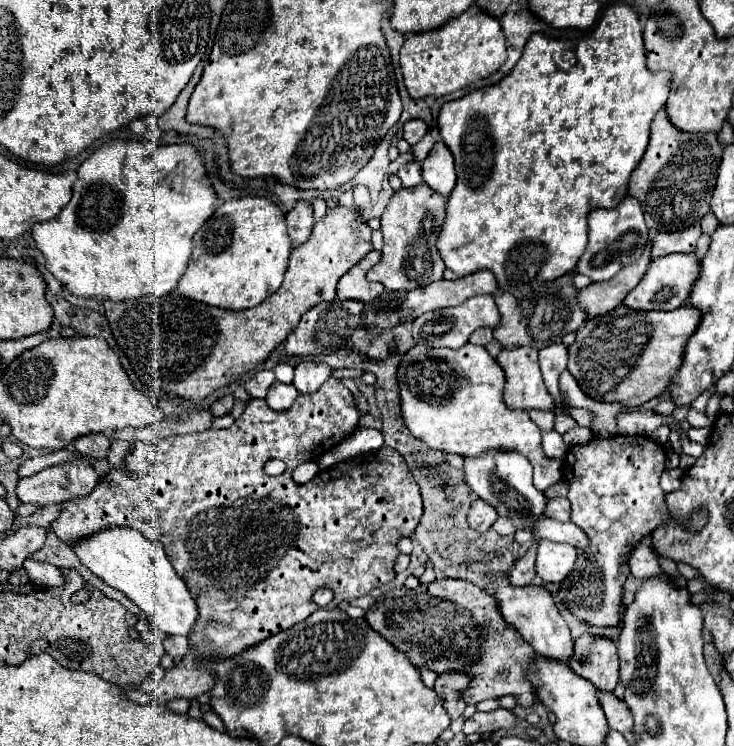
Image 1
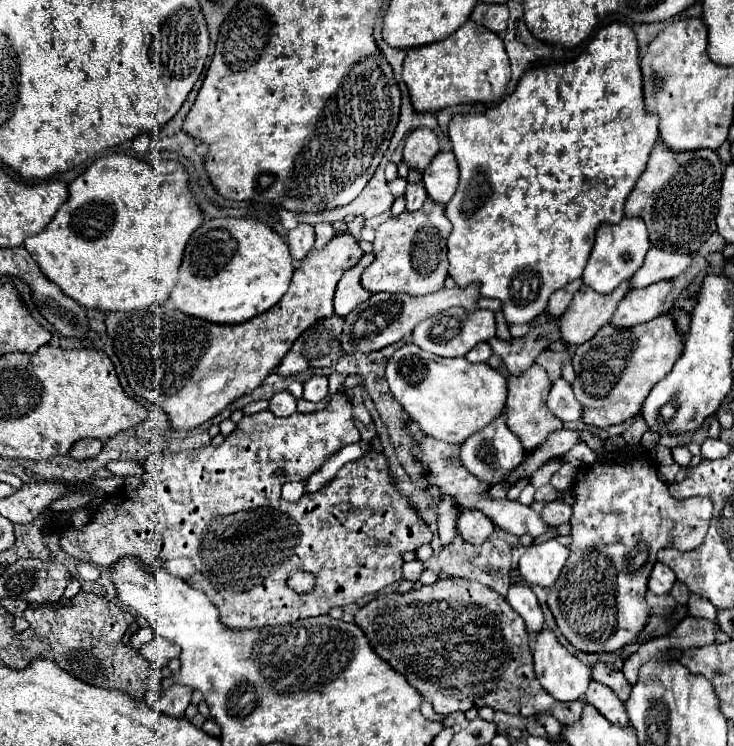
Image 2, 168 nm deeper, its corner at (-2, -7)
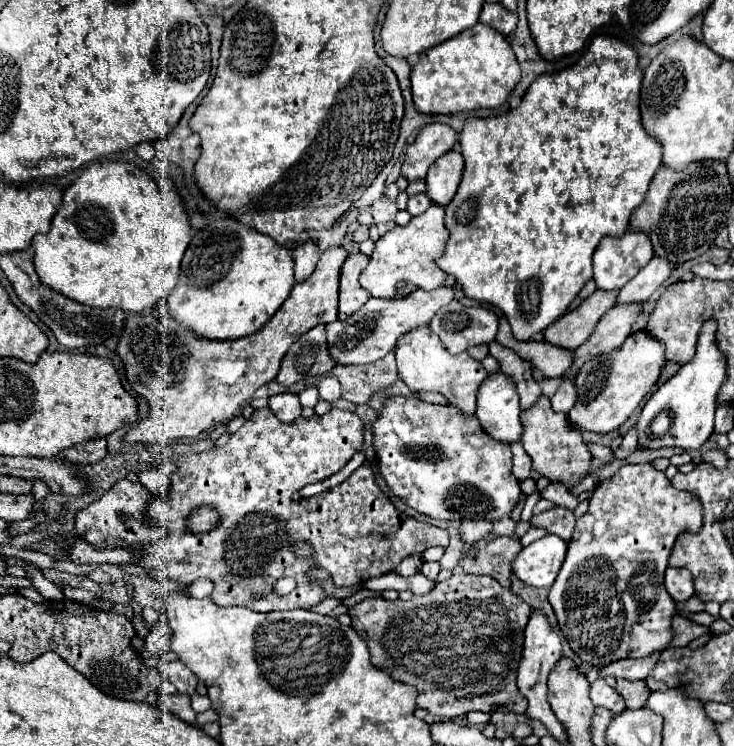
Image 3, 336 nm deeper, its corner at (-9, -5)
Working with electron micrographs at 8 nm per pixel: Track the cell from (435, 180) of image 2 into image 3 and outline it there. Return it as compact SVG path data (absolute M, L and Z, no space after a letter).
M455 149L445 153L431 165L425 181L427 181L427 195L431 197L433 203L445 207L453 199L463 177L463 169L465 169L463 155Z

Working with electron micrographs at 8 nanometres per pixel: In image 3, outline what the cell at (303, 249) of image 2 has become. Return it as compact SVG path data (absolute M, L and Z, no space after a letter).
M305 241L305 243L297 245L297 249L293 251L295 281L305 281L313 273L315 265L319 261L319 255L321 255L321 251L313 241Z

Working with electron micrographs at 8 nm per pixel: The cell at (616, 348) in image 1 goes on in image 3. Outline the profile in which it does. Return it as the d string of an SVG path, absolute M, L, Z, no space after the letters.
M645 329L631 333L619 349L595 355L579 369L579 375L575 377L579 401L569 413L571 425L595 433L611 433L619 429L619 425L631 417L631 413L657 385L665 363L665 345L651 337L651 333Z

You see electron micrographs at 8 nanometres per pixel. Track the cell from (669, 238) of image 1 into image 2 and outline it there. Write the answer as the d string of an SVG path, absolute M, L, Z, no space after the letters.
M650 247L650 251L646 253L644 265L642 265L640 271L636 271L636 275L632 275L632 279L630 279L630 289L642 289L642 287L648 287L648 285L658 283L658 281L674 279L674 277L680 275L690 263L692 263L692 255L668 253L668 251Z

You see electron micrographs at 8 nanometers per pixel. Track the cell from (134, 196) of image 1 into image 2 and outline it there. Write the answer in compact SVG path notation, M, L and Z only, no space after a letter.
M112 153L96 159L68 185L66 203L44 231L26 237L24 247L46 279L56 283L64 295L80 305L106 313L134 311L164 303L170 297L178 281L184 247L202 219L202 211L188 189L188 177L180 163L156 159L150 165L128 155Z

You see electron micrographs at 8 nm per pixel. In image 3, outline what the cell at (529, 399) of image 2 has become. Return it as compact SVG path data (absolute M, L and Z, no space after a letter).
M541 395L533 407L521 411L521 421L525 427L523 447L531 455L535 471L539 471L543 477L551 481L563 481L567 487L571 487L587 473L591 455L581 439L581 433L571 427L565 413L555 413L551 409L549 397Z

